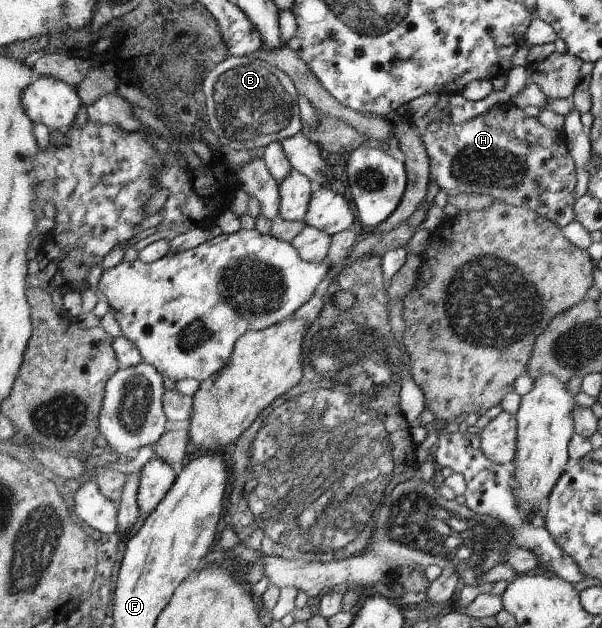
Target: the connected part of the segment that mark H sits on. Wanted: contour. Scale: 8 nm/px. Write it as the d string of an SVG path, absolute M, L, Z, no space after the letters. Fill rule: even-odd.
M507 103L492 109L472 119L454 125L435 123L422 125L422 143L430 160L430 178L435 180L440 190L447 195L462 192L487 194L495 201L501 201L516 207L527 207L538 215L553 221L560 228L567 227L577 220L575 196L577 188L577 166L569 152L569 142L565 131L559 128L547 128L543 120L531 116L527 109Z

